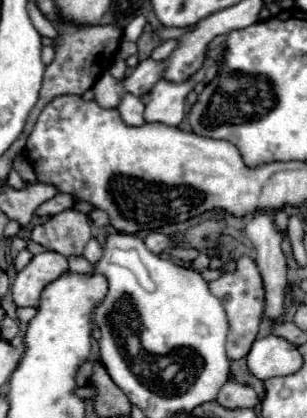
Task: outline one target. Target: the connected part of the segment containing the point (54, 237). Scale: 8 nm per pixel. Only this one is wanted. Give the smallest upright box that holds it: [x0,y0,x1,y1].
[31,209,91,257]

